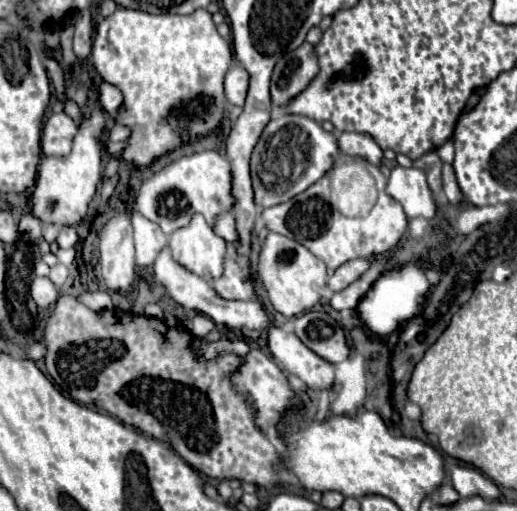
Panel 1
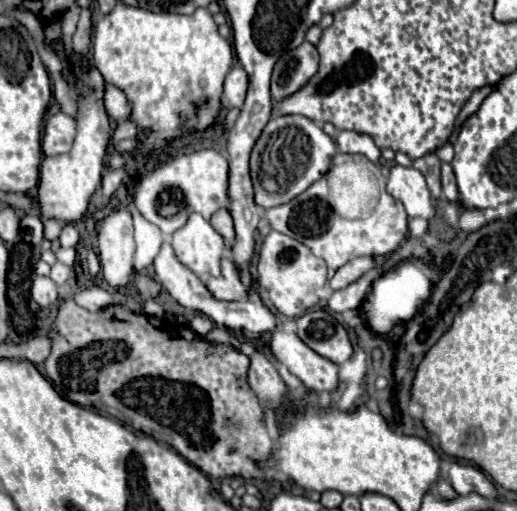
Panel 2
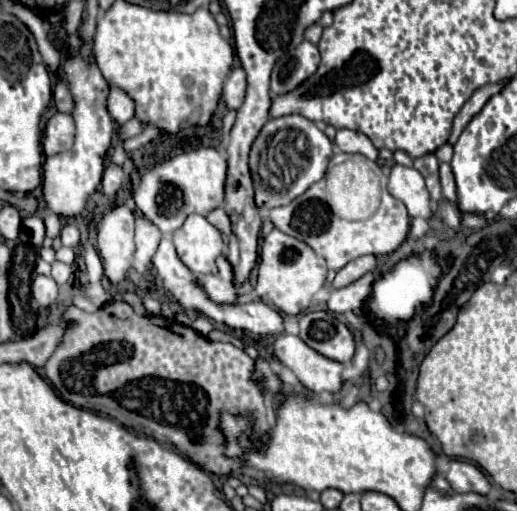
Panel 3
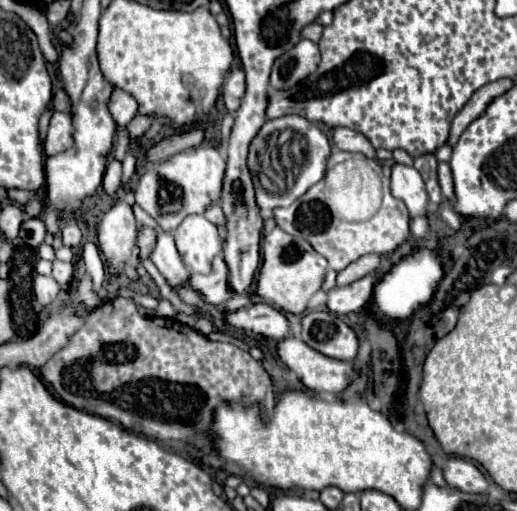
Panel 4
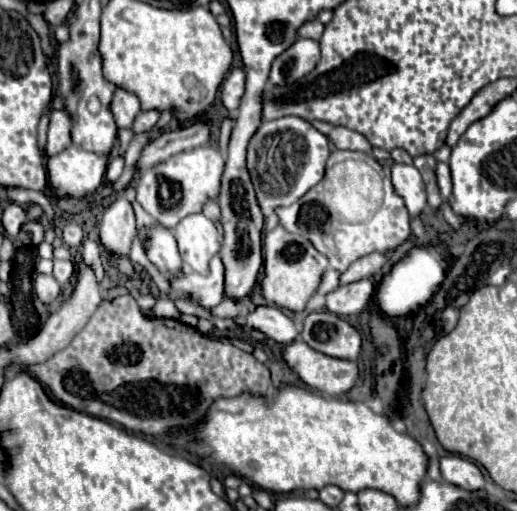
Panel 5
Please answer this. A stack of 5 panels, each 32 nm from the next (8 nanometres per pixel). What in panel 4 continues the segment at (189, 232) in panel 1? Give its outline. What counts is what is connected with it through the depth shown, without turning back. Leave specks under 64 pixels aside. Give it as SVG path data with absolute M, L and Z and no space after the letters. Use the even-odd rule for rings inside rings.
M190 214L174 232L174 242L182 262L200 274L212 270L212 260L222 252L222 238L218 228L200 214Z

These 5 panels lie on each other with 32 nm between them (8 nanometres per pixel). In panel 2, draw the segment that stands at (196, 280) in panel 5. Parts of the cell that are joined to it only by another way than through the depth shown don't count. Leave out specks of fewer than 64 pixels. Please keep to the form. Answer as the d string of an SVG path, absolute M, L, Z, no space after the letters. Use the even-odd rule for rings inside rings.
M230 256L222 258L222 274L206 280L206 286L218 300L246 300L250 294L242 282L242 272Z

